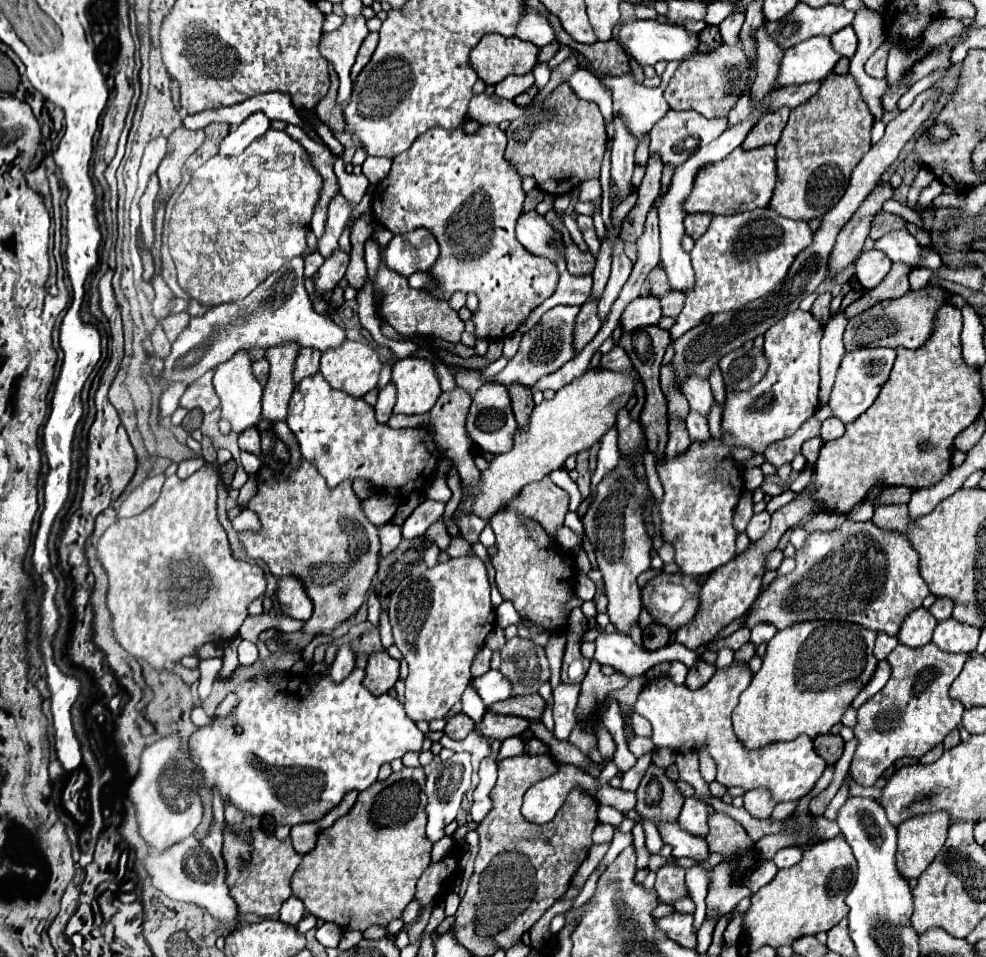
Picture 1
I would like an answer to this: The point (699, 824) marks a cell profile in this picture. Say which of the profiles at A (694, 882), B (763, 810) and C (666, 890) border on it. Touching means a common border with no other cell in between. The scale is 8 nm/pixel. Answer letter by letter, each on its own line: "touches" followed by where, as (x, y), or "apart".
A: apart
B: apart
C: apart

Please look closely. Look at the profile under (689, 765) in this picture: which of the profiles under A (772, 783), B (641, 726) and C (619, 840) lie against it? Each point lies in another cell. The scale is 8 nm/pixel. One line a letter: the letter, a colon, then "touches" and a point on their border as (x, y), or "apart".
A: touches (688, 751)
B: apart
C: apart

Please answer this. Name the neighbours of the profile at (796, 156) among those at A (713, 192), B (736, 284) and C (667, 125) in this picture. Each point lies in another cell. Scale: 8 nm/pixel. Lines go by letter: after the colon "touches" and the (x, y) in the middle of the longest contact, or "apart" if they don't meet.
A: touches (777, 175)
B: touches (786, 217)
C: apart

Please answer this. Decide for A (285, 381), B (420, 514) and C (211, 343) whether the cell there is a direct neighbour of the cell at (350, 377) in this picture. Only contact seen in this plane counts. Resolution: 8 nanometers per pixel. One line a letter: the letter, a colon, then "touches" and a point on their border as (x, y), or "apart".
A: apart
B: apart
C: touches (334, 348)

